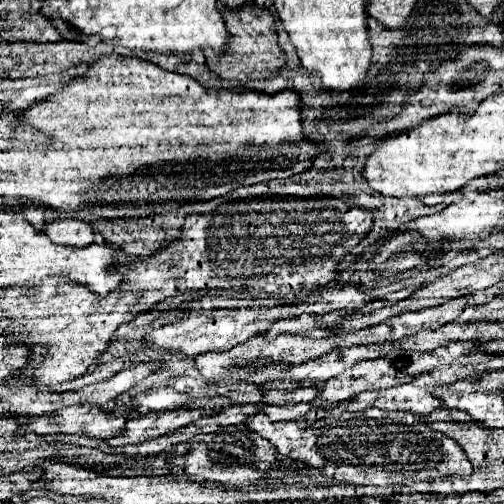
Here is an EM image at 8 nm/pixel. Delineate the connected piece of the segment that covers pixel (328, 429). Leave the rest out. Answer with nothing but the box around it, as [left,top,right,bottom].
[244,408,463,492]

